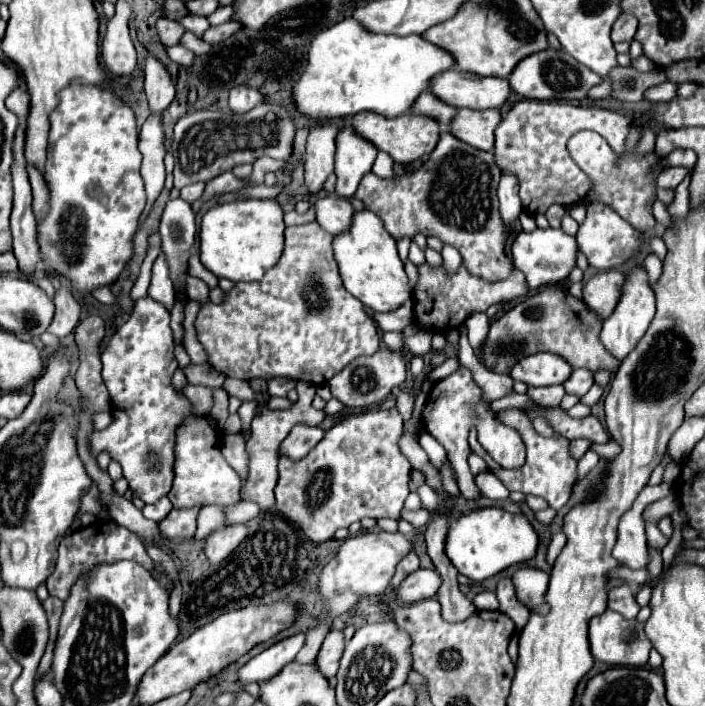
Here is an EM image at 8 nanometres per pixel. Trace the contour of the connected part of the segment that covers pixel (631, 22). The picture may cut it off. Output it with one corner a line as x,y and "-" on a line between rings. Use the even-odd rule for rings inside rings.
621,13
617,17
617,21
613,23
613,29
611,29
611,39
617,43
617,41
633,41
635,39
635,31
637,31
637,19
629,13

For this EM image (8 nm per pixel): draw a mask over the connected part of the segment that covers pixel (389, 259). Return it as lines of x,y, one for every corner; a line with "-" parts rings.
363,209
353,213
353,223
345,233
335,235
333,239
333,255
339,267
339,277
345,289
355,295
365,307
377,313
387,313
401,307
411,297
409,279
405,275
405,267
397,255
397,243
383,227
383,221

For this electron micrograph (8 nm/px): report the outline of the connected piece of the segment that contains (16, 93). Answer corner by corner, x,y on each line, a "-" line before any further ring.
17,87
17,89
13,89
11,93
9,93
9,97
5,99
5,107
9,109
9,111
13,111
17,117
27,117
27,109
29,109
29,95
27,95
27,91
25,89
21,89
21,87

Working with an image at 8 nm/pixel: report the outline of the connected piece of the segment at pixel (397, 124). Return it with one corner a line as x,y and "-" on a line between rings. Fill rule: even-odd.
357,113
351,119
353,129
369,139
373,145
377,145
377,149
387,151
393,161
397,163
411,163
415,159
419,159
425,153
431,153
439,141
439,123
433,117
427,115
417,115
417,113
405,113
401,117
395,119
385,119
379,113

